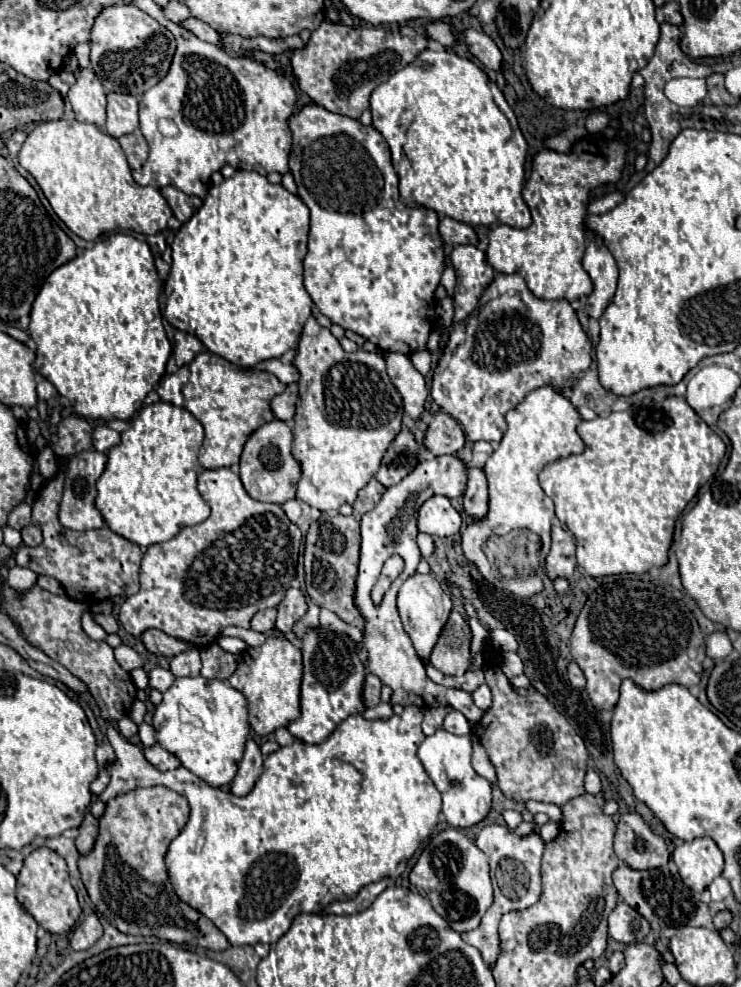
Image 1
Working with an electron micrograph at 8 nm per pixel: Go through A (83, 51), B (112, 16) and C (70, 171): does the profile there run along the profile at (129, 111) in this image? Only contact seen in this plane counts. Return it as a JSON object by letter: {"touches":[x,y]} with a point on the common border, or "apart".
{"A":"apart","B":{"touches":[124,93]},"C":{"touches":[110,135]}}

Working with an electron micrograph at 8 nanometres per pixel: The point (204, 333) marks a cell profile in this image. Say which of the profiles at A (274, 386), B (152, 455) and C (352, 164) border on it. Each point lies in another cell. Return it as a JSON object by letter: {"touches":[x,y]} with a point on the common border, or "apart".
{"A":{"touches":[226,359]},"B":"apart","C":{"touches":[306,251]}}

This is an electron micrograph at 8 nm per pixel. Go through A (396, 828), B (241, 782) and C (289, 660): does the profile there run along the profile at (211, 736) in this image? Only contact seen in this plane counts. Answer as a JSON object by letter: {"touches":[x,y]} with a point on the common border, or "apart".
{"A":{"touches":[203,778]},"B":{"touches":[236,771]},"C":{"touches":[244,698]}}

